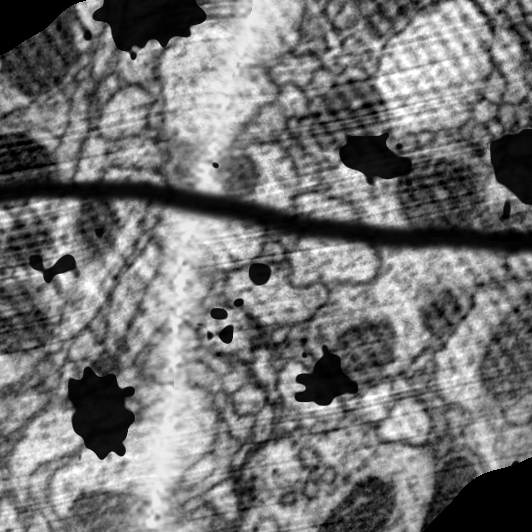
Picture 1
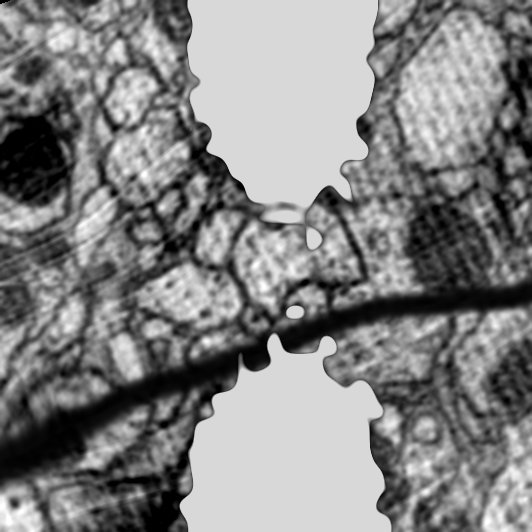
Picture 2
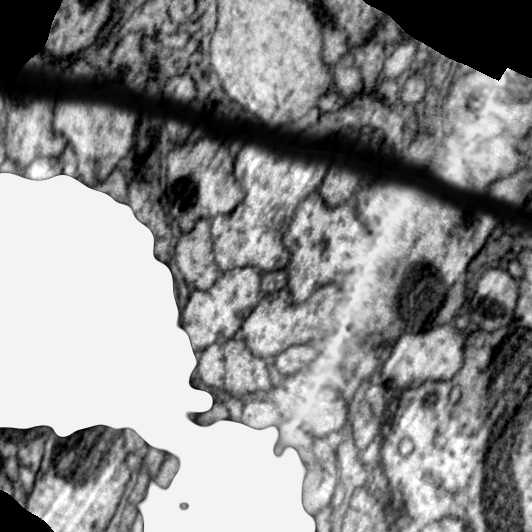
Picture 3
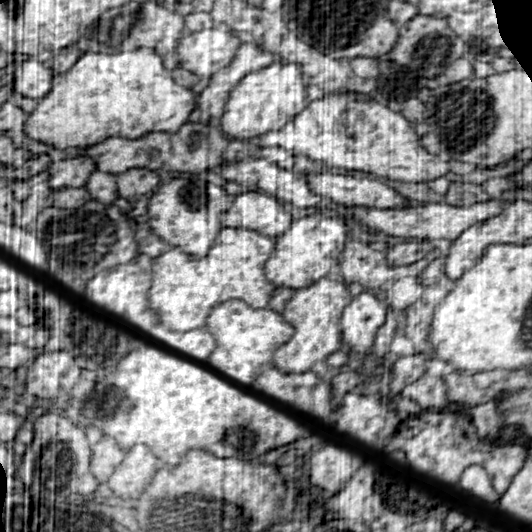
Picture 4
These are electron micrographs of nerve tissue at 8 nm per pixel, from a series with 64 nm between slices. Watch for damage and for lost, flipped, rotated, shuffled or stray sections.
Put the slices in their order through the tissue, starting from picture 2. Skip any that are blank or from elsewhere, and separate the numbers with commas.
2, 3, 4, 1

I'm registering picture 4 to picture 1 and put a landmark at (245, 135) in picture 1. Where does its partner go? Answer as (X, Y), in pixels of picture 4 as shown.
(160, 178)

